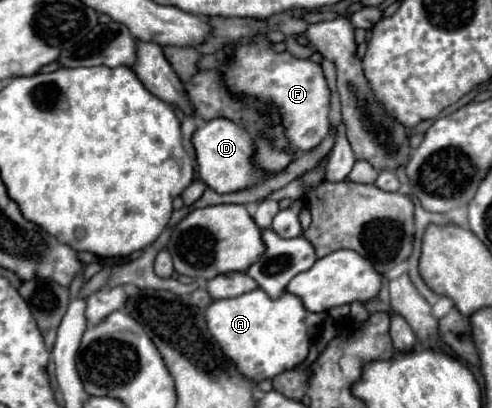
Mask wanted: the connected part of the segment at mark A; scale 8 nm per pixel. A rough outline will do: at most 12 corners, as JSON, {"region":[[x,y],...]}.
{"region":[[263,289],[213,301],[209,331],[257,383],[303,363],[327,313]]}

